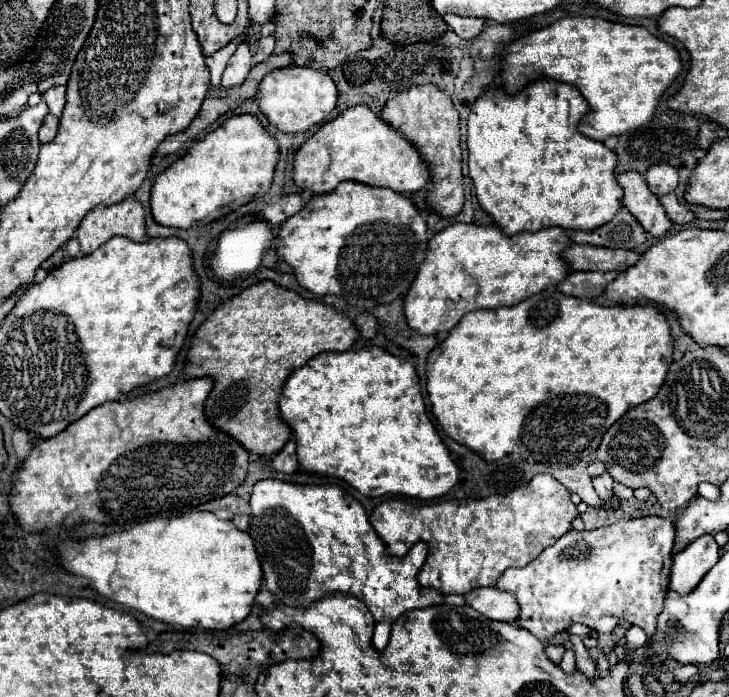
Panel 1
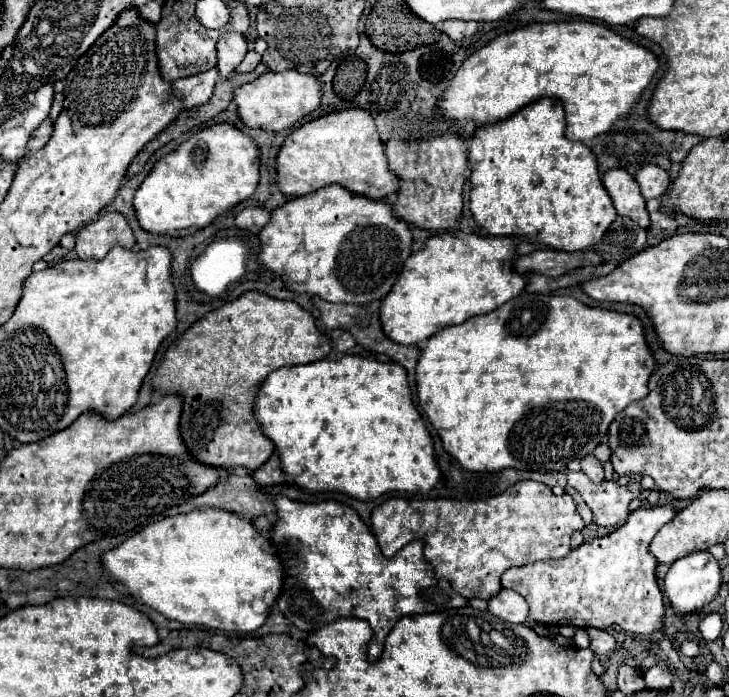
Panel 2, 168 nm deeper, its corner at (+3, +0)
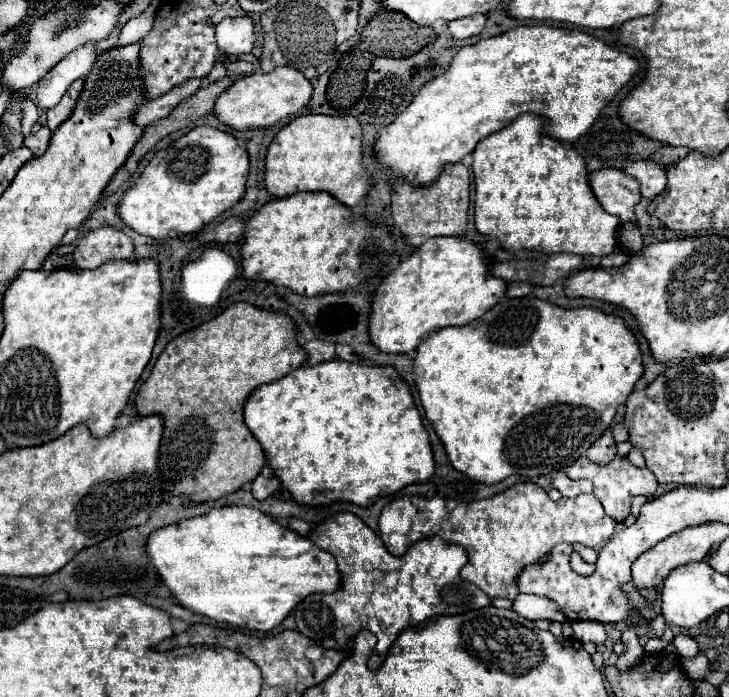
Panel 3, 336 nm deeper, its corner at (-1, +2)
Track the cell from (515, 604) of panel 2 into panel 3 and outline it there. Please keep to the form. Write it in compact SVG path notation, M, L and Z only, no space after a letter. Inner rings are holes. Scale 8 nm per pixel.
M518 594L512 610L528 620L550 620L550 622L560 622L560 624L568 622L568 618L564 616L564 612L560 612L556 602L544 596L536 596L536 594Z

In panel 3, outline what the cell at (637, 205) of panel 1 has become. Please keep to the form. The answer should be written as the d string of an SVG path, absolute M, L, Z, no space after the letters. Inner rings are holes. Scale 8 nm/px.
M602 168L588 176L590 188L600 206L622 222L636 220L634 206L640 202L640 184L618 168Z

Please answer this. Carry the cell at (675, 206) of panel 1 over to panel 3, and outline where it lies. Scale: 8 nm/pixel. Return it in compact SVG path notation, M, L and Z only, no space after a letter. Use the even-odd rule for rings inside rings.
M642 198L640 204L634 208L634 212L636 212L636 222L638 222L640 232L642 232L644 236L646 236L646 234L652 234L652 232L658 230L658 228L662 228L660 220L654 218L654 216L650 216L650 214L646 212L648 204L650 204L650 200L648 200L648 198Z

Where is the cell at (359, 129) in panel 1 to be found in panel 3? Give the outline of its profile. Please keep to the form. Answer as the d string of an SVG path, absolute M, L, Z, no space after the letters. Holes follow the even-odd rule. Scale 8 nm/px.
M298 116L274 136L266 154L264 184L276 198L296 192L328 192L352 208L366 198L368 172L362 166L362 130L352 116Z

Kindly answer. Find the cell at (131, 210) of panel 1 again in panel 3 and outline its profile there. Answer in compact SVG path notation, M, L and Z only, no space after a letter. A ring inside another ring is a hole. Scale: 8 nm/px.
M112 226L88 232L76 246L72 258L80 270L96 270L108 260L130 260L134 254L132 240Z

